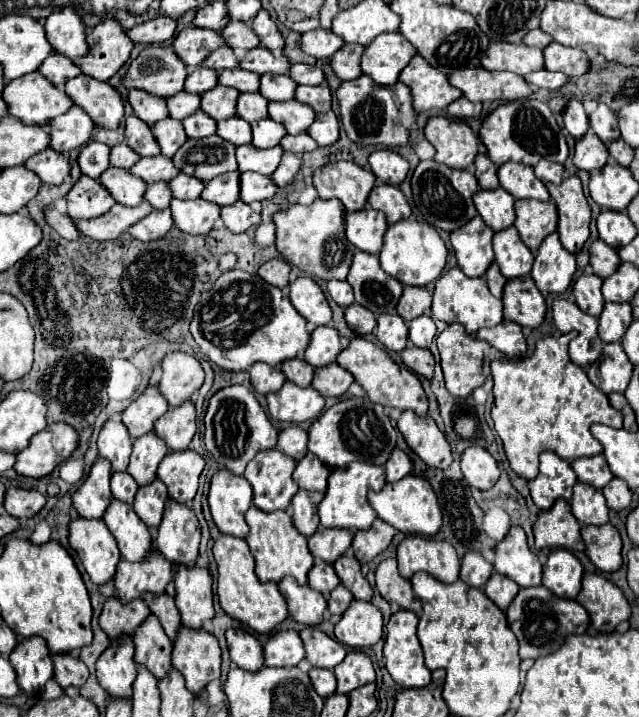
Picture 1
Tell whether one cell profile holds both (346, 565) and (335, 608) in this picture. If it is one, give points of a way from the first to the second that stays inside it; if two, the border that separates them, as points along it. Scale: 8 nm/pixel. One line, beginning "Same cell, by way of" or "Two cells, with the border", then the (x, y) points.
Two cells, with the border (341, 584), (344, 585), (346, 589), (349, 589), (354, 594), (355, 600)

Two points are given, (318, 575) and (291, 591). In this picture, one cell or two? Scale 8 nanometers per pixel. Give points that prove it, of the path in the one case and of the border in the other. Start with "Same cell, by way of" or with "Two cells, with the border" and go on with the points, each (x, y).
Two cells, with the border (307, 584), (312, 589), (319, 591), (320, 593), (322, 593), (322, 595), (325, 595), (326, 597)

